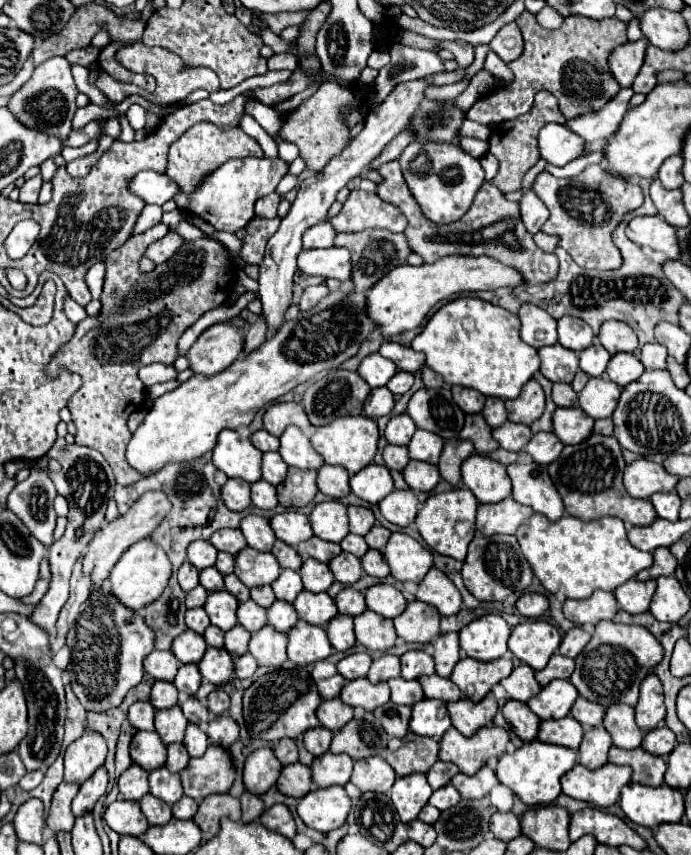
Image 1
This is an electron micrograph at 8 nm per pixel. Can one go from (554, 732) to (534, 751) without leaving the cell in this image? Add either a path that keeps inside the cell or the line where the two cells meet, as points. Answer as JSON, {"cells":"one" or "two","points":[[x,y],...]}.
{"cells":"two","points":[[536,739],[544,743],[551,743],[557,746],[564,746],[573,750],[577,750]]}

